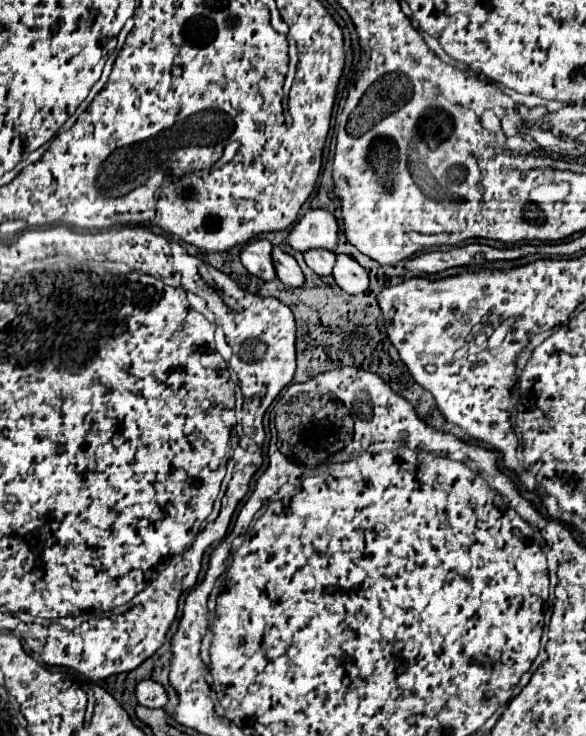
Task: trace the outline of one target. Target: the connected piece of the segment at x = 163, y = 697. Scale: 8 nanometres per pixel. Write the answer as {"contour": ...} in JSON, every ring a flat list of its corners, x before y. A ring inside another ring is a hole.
{"contour":[[141,680,135,688,137,702,147,708,163,708,167,704,167,694,161,684,153,680]]}

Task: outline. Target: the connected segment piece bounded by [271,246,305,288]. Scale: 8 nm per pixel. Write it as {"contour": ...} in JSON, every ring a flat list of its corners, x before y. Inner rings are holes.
{"contour":[[273,246,271,256,273,256,275,274,277,274,277,278,279,278,283,284,297,288,297,286,301,286,301,284,305,282,301,268,297,266,297,262,295,262,295,258,293,258,291,254,283,252,279,246]]}

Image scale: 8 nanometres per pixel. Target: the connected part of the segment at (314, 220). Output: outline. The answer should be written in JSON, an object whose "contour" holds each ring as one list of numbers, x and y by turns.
{"contour":[[309,210,283,240,293,250,305,252,311,248,333,250,337,246,337,220,327,210]]}

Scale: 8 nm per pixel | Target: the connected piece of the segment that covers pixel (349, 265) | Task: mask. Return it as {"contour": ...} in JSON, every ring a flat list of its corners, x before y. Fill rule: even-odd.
{"contour":[[345,254,337,256,331,276,335,284,347,294,359,294,369,288,369,278,365,268,361,268,351,256,345,256]]}

